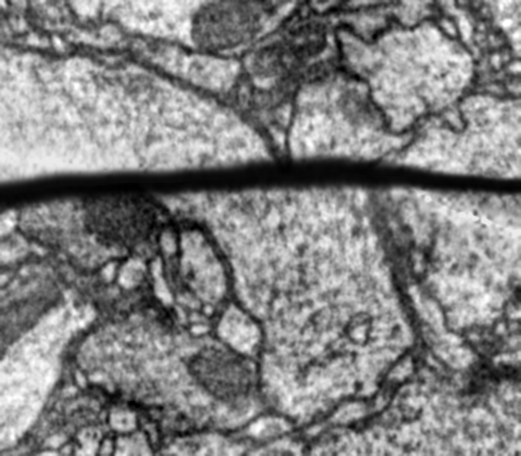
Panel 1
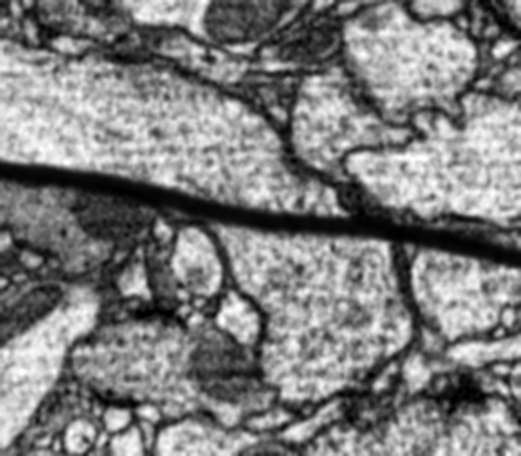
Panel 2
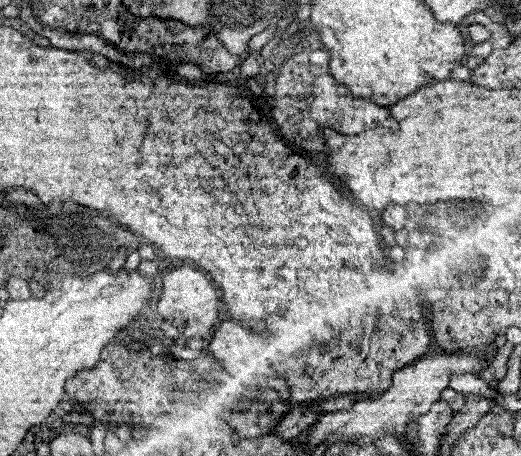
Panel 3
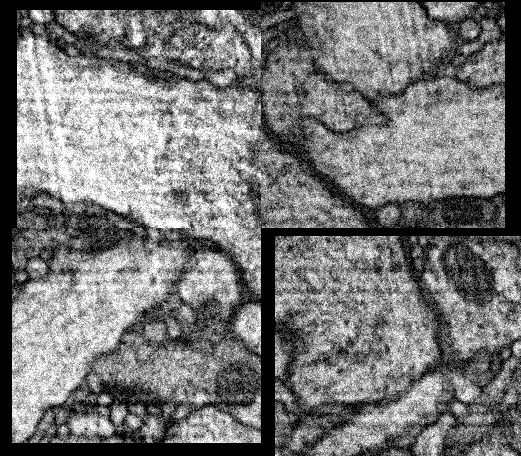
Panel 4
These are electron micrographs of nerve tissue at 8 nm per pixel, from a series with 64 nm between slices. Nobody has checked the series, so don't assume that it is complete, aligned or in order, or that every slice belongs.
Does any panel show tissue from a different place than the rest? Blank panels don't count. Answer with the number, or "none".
none

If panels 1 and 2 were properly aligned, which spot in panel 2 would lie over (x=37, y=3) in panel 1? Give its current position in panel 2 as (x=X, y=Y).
(x=46, y=0)

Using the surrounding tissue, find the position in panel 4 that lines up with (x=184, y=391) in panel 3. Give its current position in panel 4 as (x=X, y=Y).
(x=202, y=371)

